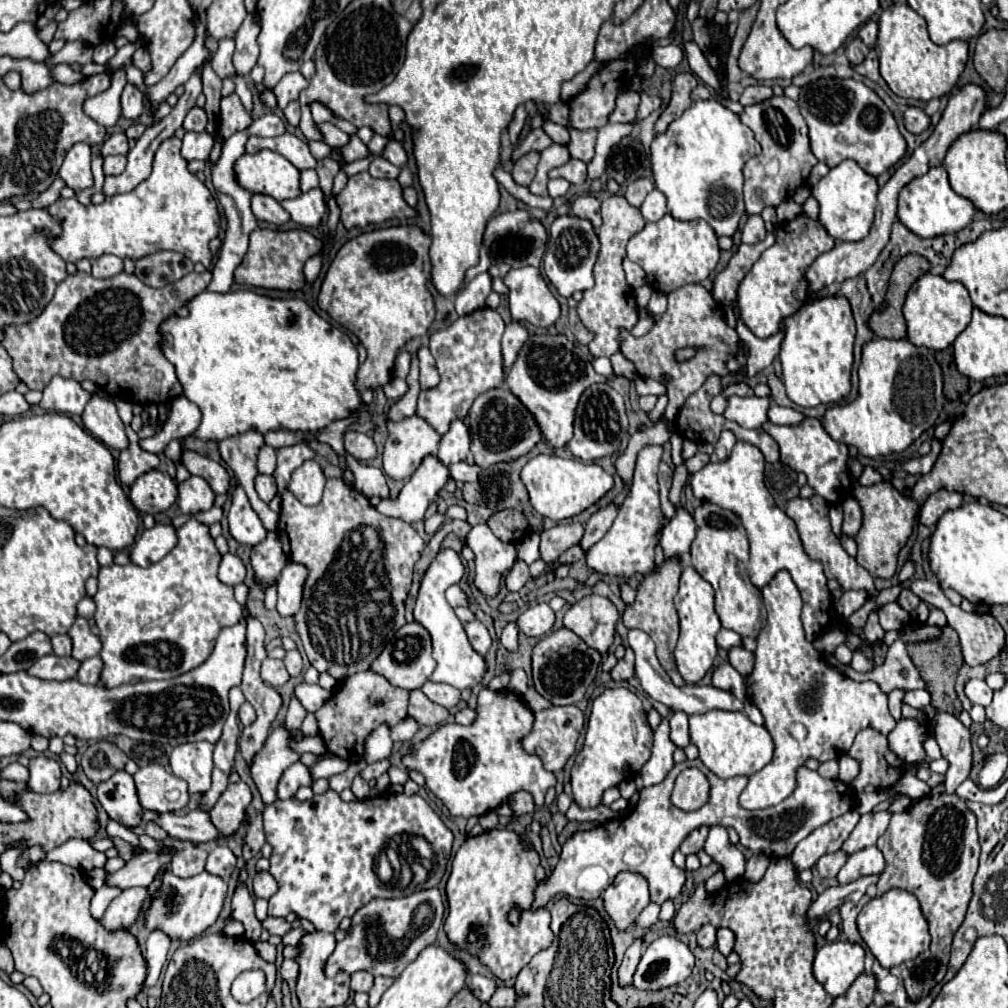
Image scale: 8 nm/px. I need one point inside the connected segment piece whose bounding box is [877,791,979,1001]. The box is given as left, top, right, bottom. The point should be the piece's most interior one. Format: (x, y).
(932, 850)

